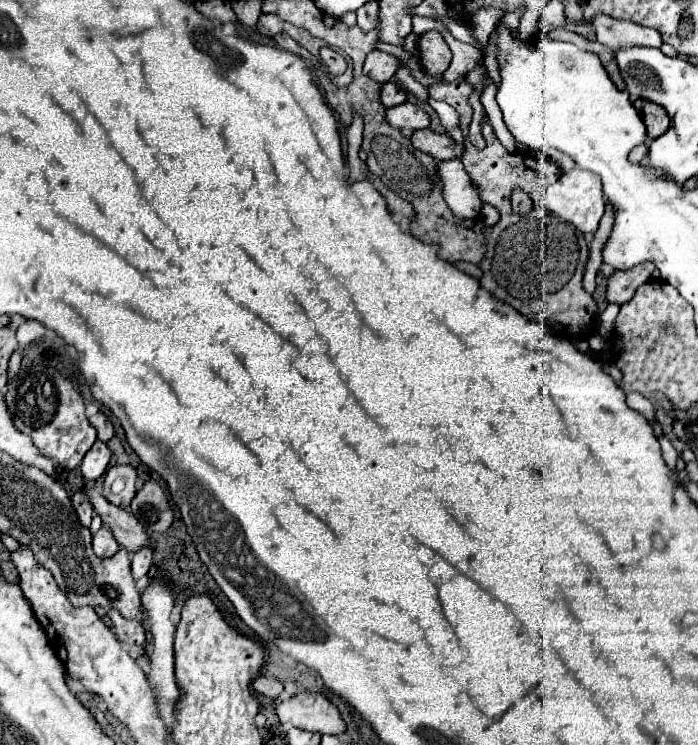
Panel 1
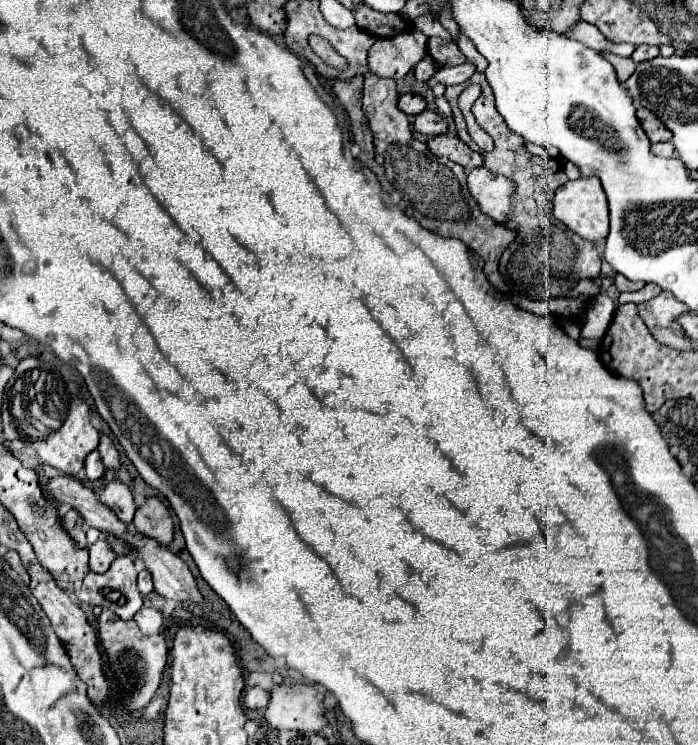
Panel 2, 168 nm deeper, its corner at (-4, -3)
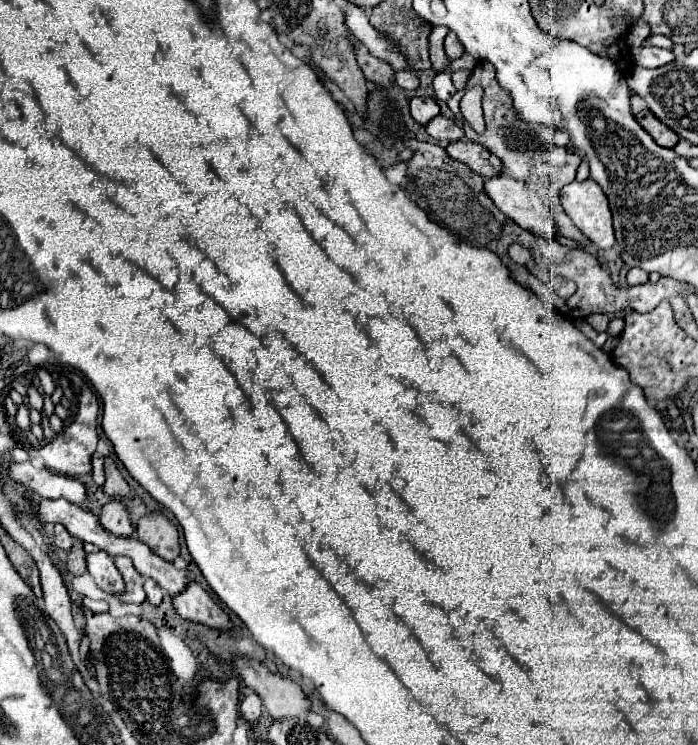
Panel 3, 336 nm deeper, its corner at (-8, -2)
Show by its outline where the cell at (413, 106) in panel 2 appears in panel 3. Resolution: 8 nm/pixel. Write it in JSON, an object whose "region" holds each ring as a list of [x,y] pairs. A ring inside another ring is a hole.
{"region":[[[413,97],[411,99],[411,115],[417,123],[427,125],[433,117],[439,115],[439,105],[431,97]]]}

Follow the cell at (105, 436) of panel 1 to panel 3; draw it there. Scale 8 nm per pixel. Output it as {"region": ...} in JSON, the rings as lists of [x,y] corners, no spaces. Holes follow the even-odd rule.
{"region":[[[111,457],[105,459],[105,475],[107,475],[107,481],[103,485],[105,495],[109,495],[111,499],[133,499],[127,481],[119,473],[119,469],[115,467],[115,461]]]}

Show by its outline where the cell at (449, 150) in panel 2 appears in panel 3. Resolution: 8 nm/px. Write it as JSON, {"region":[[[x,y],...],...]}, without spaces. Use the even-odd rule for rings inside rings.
{"region":[[[455,141],[447,147],[447,153],[451,155],[451,159],[461,161],[465,165],[469,165],[475,173],[479,173],[481,177],[497,177],[501,175],[501,161],[497,155],[493,155],[491,151],[487,151],[483,145],[473,143],[473,141]]]}

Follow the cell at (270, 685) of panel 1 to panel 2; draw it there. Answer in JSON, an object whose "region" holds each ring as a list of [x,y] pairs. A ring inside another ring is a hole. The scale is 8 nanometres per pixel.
{"region":[[[253,686],[247,690],[245,694],[245,706],[247,708],[267,708],[269,700],[271,700],[271,692],[269,690],[263,690],[259,686]]]}

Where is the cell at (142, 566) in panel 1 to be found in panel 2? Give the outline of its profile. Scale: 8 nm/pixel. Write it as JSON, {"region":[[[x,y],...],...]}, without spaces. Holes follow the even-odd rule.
{"region":[[[141,570],[141,572],[139,572],[137,584],[139,584],[141,594],[149,594],[149,592],[153,590],[153,578],[151,578],[151,572],[149,572],[149,570]]]}

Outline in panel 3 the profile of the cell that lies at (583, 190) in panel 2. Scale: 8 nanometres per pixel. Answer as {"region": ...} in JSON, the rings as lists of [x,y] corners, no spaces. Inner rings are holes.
{"region":[[[573,181],[561,189],[561,205],[575,227],[599,249],[609,249],[615,243],[613,219],[605,193],[593,181]]]}

